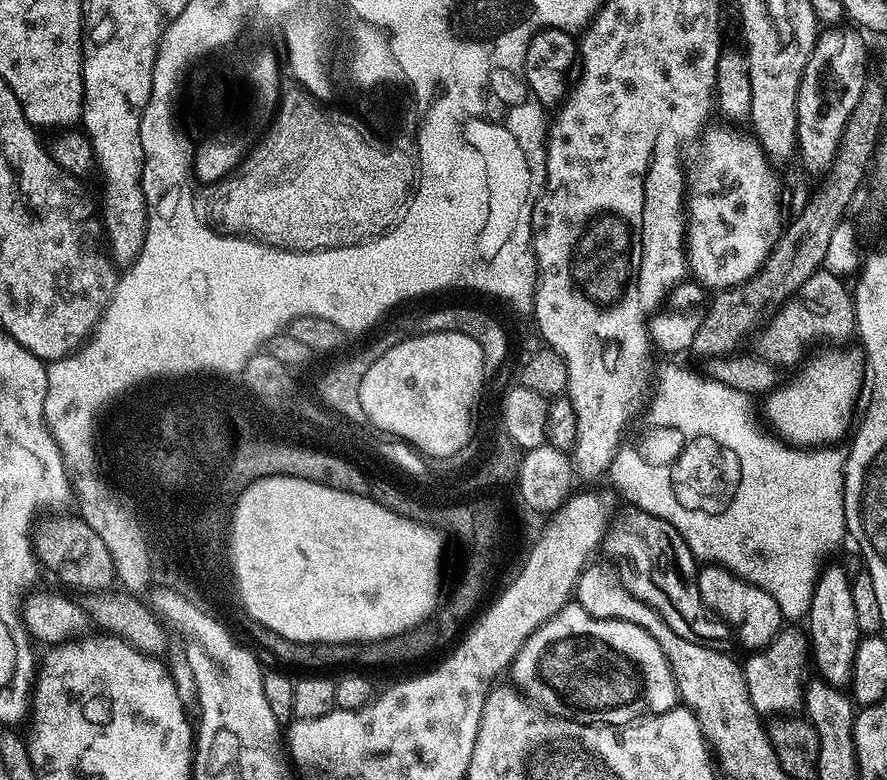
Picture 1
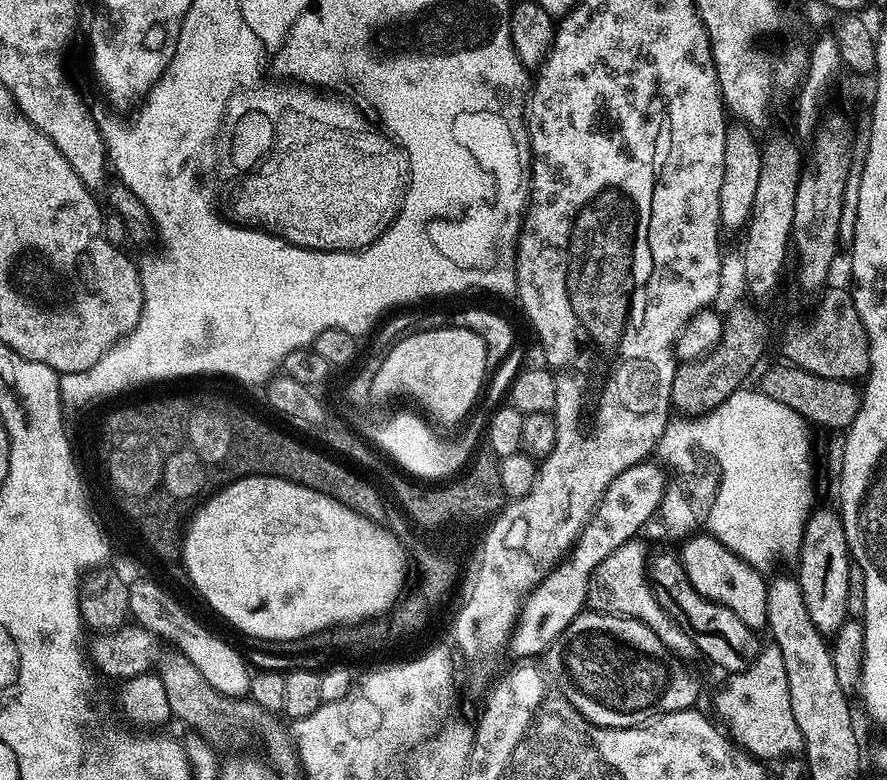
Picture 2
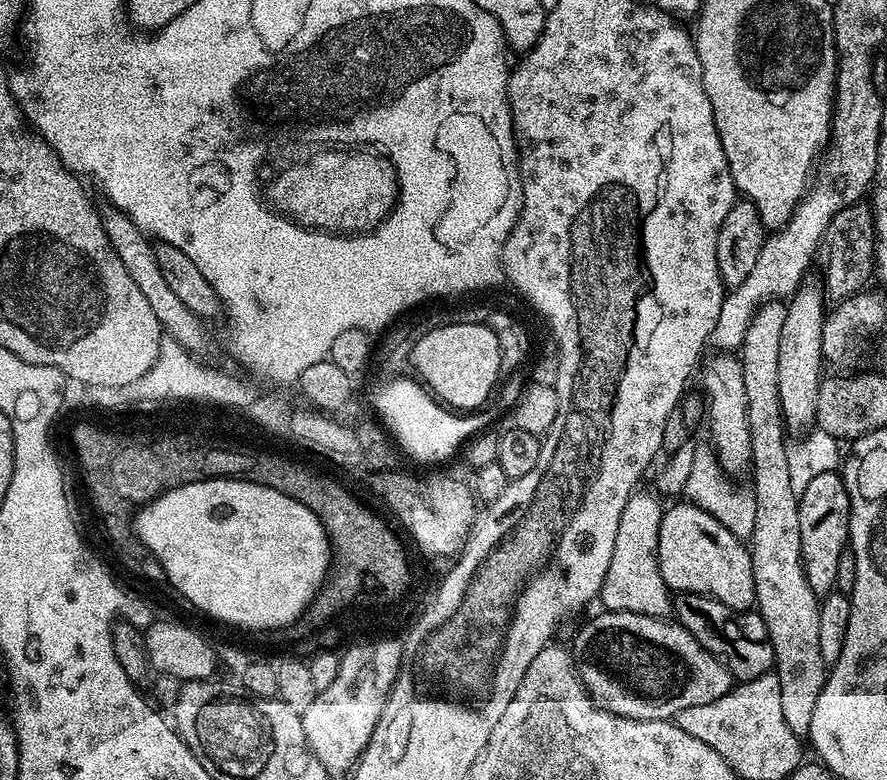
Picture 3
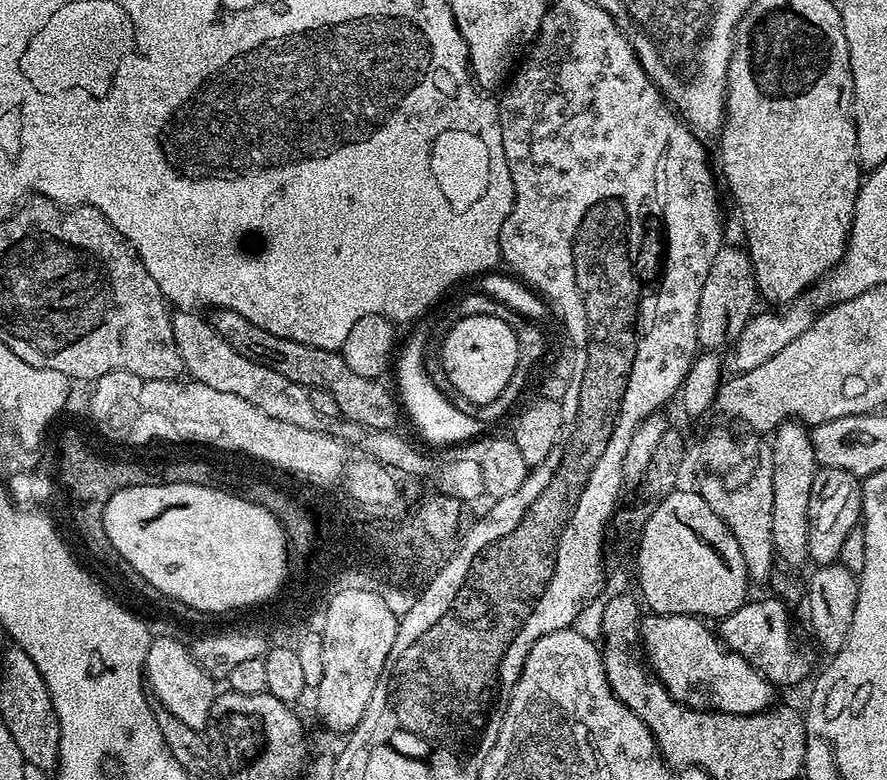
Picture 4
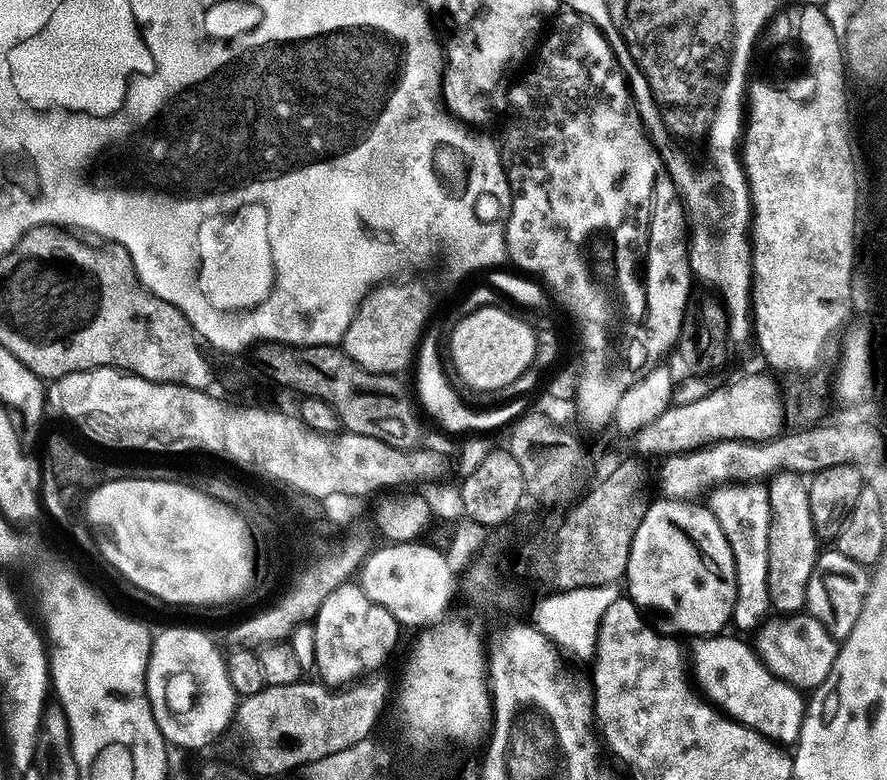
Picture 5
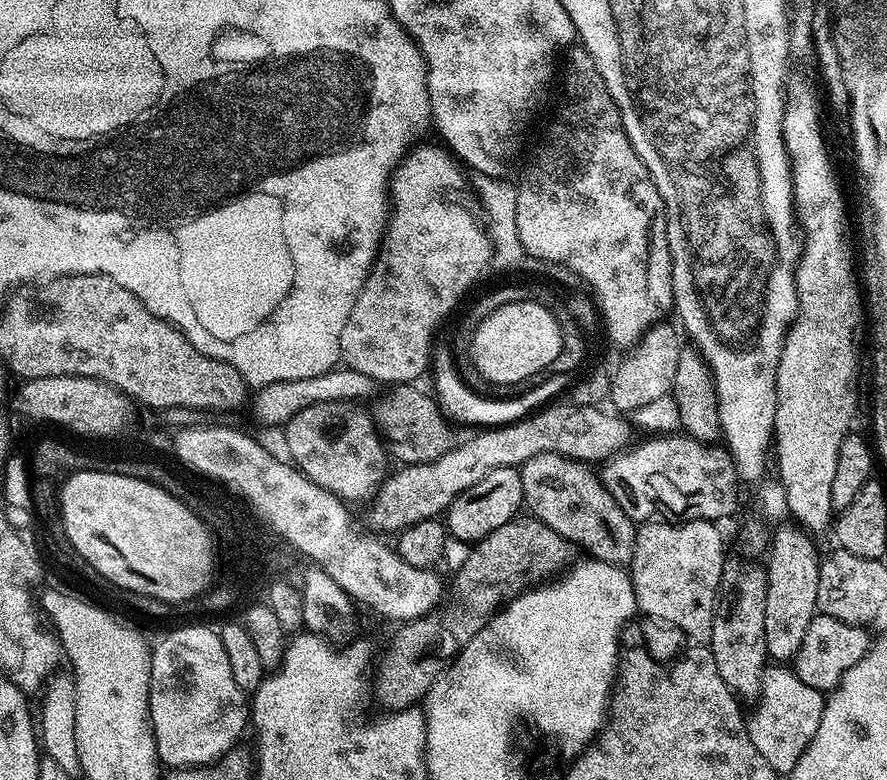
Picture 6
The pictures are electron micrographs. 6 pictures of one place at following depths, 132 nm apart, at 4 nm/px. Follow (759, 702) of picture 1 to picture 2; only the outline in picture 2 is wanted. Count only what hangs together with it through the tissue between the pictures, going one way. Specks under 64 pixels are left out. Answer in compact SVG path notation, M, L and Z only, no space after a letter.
M765 643L749 668L733 672L727 679L724 689L716 696L715 719L743 751L761 762L780 762L803 753L804 739L798 730L798 722L794 722L794 710L790 706L786 665L782 650L778 650L776 644Z

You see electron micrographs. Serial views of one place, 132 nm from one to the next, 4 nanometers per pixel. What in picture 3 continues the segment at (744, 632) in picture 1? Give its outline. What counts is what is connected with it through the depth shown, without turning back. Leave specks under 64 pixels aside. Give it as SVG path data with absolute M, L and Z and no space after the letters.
M683 502L660 517L656 557L666 586L676 594L710 596L722 602L733 613L743 614L756 603L754 570L749 545L741 537L730 534L718 518L697 504Z

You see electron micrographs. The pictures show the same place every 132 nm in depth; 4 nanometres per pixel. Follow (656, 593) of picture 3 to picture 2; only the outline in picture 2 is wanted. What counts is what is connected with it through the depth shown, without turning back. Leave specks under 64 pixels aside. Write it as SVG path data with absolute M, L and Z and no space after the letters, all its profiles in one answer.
M635 538L626 541L596 567L593 576L589 578L587 607L598 612L607 612L609 616L624 616L627 620L642 622L650 630L654 630L660 641L677 656L695 657L696 643L692 641L692 637L680 629L678 622L674 622L674 618L670 618L670 614L666 614L666 610L662 610L658 602L650 583L650 555L648 556L648 548L641 540Z

